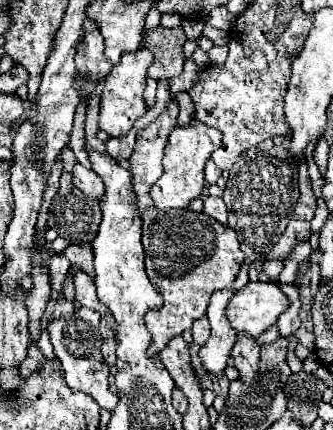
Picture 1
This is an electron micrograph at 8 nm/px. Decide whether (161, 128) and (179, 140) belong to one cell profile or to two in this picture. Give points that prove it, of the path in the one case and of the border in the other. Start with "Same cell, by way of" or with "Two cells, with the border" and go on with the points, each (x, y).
Two cells, with the border (156, 207), (151, 198), (150, 191), (153, 184), (164, 172), (163, 158), (165, 148), (167, 147), (171, 132), (176, 127)

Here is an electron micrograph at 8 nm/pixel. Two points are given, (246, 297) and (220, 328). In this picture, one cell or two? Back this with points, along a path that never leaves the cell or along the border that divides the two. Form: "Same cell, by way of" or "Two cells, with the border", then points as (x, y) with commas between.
Two cells, with the border (238, 335), (233, 330), (225, 310), (233, 294), (236, 294), (248, 283)

